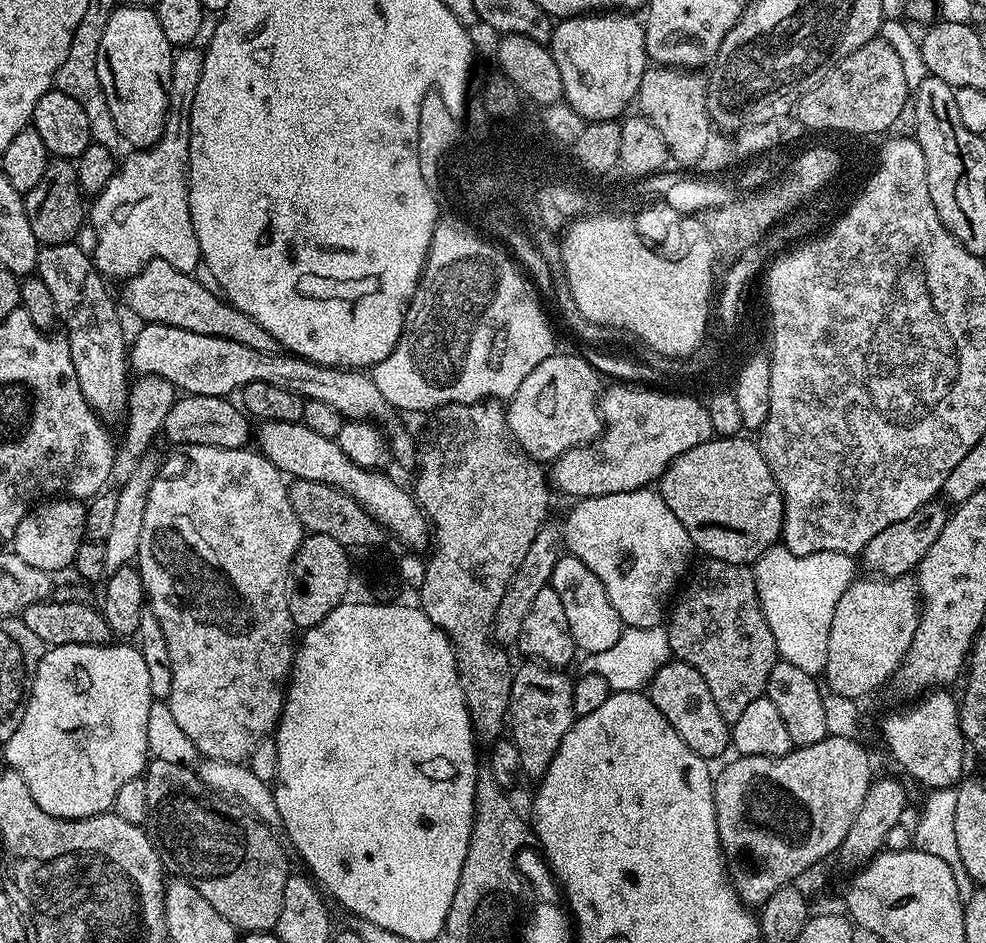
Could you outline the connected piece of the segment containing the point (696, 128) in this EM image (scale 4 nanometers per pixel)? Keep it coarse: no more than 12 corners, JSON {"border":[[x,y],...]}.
{"border":[[649,66],[639,115],[669,157],[699,165],[714,125],[696,70]]}

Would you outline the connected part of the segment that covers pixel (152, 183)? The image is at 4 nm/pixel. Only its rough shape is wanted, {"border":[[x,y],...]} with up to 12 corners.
{"border":[[204,52],[172,57],[162,138],[90,204],[101,276],[201,267],[188,205]]}

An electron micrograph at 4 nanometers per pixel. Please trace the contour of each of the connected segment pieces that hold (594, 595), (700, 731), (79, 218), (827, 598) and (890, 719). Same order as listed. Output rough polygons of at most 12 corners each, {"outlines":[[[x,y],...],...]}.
{"outlines":[[[561,555],[550,587],[581,653],[622,631],[598,574]],[[675,658],[646,694],[678,738],[712,762],[729,751],[706,678]],[[49,159],[24,192],[40,245],[71,244],[86,197],[71,159]],[[767,548],[754,565],[777,657],[819,677],[838,598],[841,552]],[[948,690],[880,724],[896,764],[925,789],[965,775],[960,706]]]}

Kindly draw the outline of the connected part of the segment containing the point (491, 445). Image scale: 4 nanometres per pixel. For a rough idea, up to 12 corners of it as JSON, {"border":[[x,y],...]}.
{"border":[[501,401],[444,404],[414,495],[418,607],[446,633],[473,733],[501,739],[492,623],[550,480]]}

